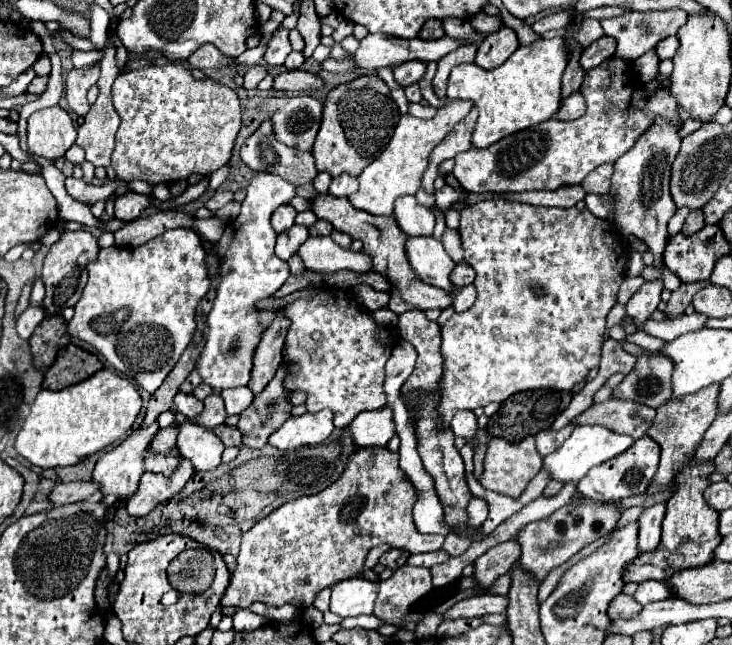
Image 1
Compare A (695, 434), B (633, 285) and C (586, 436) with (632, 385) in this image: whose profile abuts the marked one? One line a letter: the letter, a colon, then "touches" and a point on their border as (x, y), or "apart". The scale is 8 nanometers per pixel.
A: touches (663, 403)
B: apart
C: apart

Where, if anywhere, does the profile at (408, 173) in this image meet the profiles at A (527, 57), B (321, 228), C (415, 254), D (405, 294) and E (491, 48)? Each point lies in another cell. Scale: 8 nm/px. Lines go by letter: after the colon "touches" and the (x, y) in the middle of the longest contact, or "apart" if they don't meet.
A: touches (463, 99)
B: apart
C: apart
D: touches (366, 211)
E: apart

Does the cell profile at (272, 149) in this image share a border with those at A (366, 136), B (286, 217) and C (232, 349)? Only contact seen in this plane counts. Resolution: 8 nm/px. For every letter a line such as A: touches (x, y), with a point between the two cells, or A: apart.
A: touches (315, 162)
B: apart
C: touches (279, 176)

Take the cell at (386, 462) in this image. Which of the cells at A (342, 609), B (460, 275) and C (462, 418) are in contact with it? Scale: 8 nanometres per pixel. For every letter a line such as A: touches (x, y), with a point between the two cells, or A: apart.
A: touches (346, 578)
B: apart
C: apart

